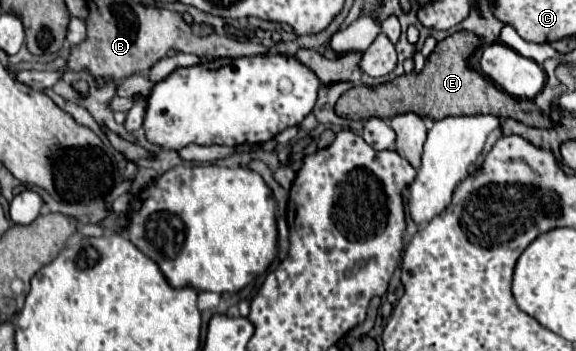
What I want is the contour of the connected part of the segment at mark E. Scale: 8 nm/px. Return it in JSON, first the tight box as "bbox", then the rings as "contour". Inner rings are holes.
{"bbox":[336,31,552,127],"contour":[[[458,31],[442,41],[436,43],[432,55],[426,59],[426,65],[420,73],[400,75],[394,81],[388,81],[384,85],[366,87],[358,85],[348,89],[340,95],[336,101],[336,113],[340,117],[348,119],[368,119],[368,117],[394,117],[400,113],[416,113],[420,117],[430,119],[444,119],[448,115],[476,115],[476,113],[490,113],[498,115],[502,119],[512,117],[520,123],[532,125],[532,127],[550,127],[552,121],[548,115],[544,115],[534,101],[522,101],[514,99],[512,95],[500,91],[492,81],[482,77],[480,73],[472,71],[466,65],[468,55],[480,45],[480,39],[470,31]],[[400,87],[400,89],[398,89]],[[528,103],[528,105],[526,105]]]}

